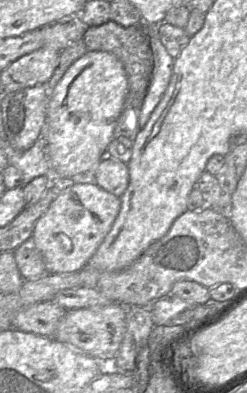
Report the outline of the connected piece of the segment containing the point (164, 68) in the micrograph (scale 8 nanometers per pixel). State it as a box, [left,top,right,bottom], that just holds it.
[139,26,174,130]

